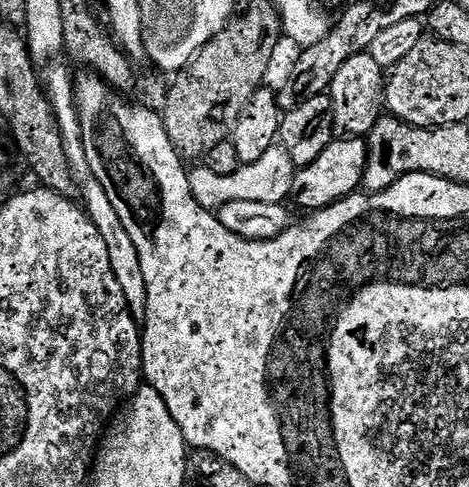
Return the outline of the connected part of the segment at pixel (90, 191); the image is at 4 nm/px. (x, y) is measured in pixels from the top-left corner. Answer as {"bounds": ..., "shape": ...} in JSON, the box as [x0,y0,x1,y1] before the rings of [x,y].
{"bounds":[44,65,148,320],"shape":[[[51,65],[45,71],[44,89],[46,99],[54,109],[54,115],[60,128],[60,136],[64,140],[64,156],[68,156],[68,168],[72,172],[74,182],[80,191],[84,209],[90,215],[92,224],[96,224],[100,236],[104,236],[104,244],[108,244],[108,260],[112,260],[112,272],[116,272],[116,281],[119,282],[120,288],[124,288],[124,300],[130,311],[134,313],[135,319],[142,320],[146,317],[146,301],[148,300],[148,284],[144,284],[144,268],[140,268],[139,253],[132,242],[132,237],[129,236],[127,229],[124,228],[124,224],[117,216],[112,201],[101,186],[100,180],[93,175],[92,168],[89,167],[81,130],[80,98],[75,93],[75,79],[60,65]]]}

